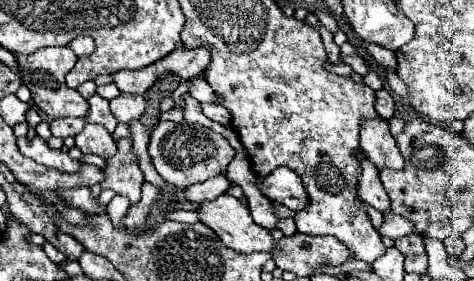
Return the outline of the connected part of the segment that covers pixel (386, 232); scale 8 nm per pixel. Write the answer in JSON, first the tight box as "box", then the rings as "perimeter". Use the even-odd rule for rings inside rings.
{"box":[379,212,427,240],"perimeter":[[[393,212],[385,216],[383,226],[379,228],[379,234],[381,234],[381,236],[389,236],[389,238],[393,238],[393,240],[405,238],[405,236],[409,236],[409,234],[419,234],[419,236],[427,238],[425,234],[421,234],[421,232],[415,228],[415,224],[413,224],[411,220],[403,218],[403,216],[397,216],[397,214],[393,214]]]}

